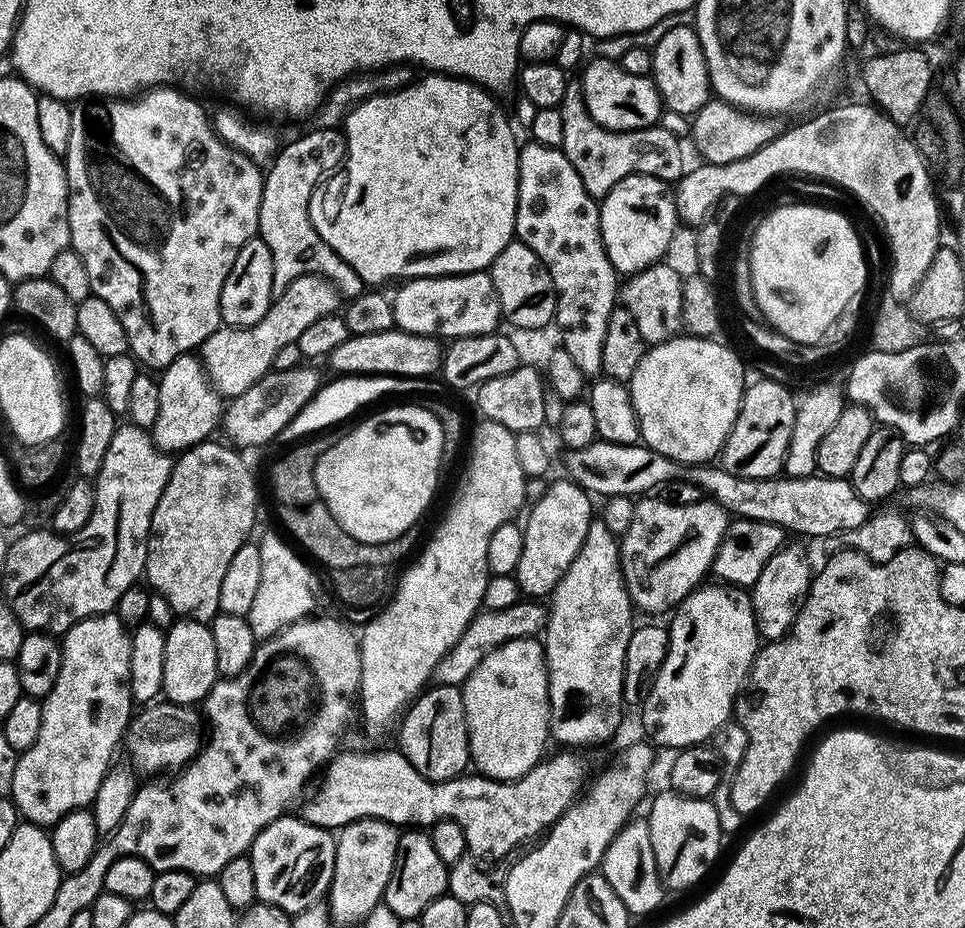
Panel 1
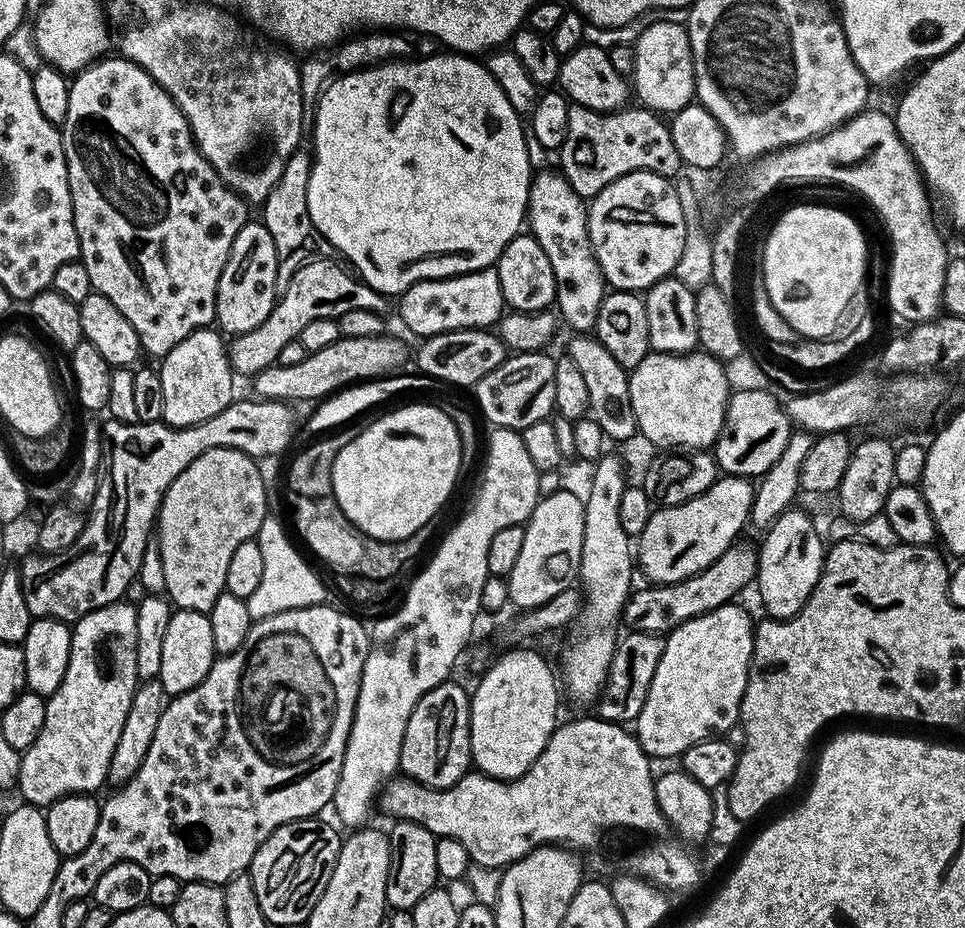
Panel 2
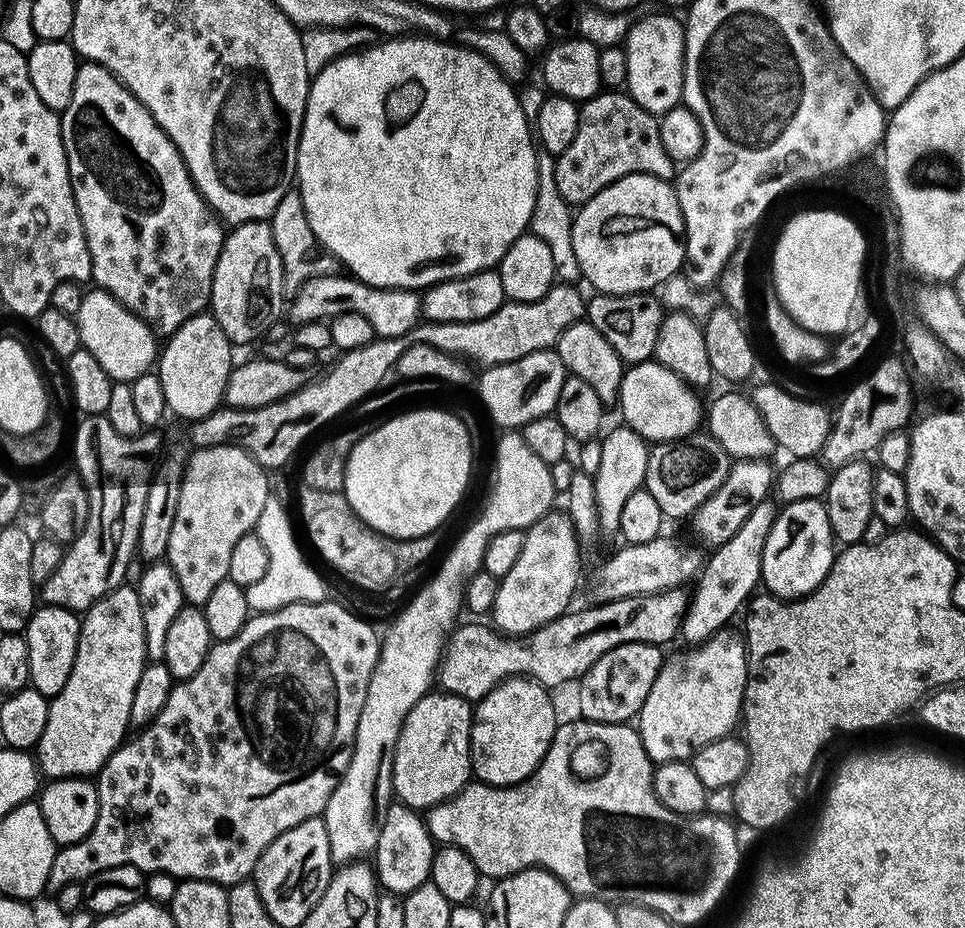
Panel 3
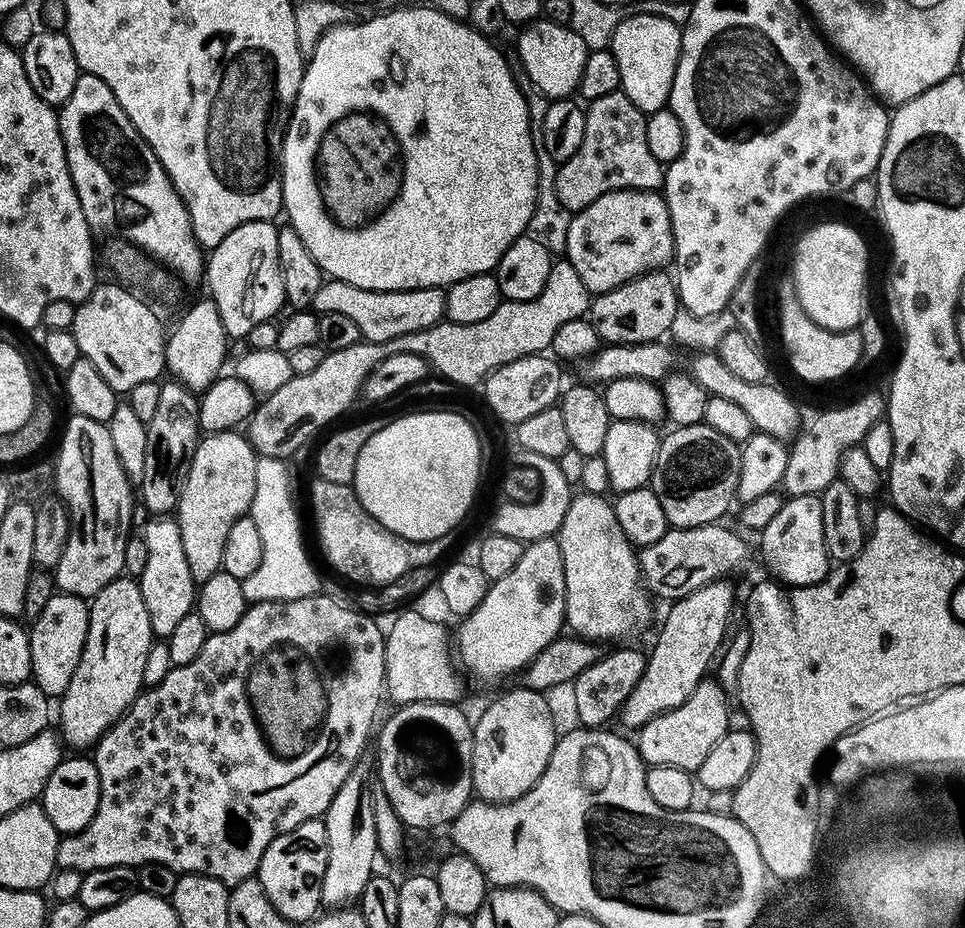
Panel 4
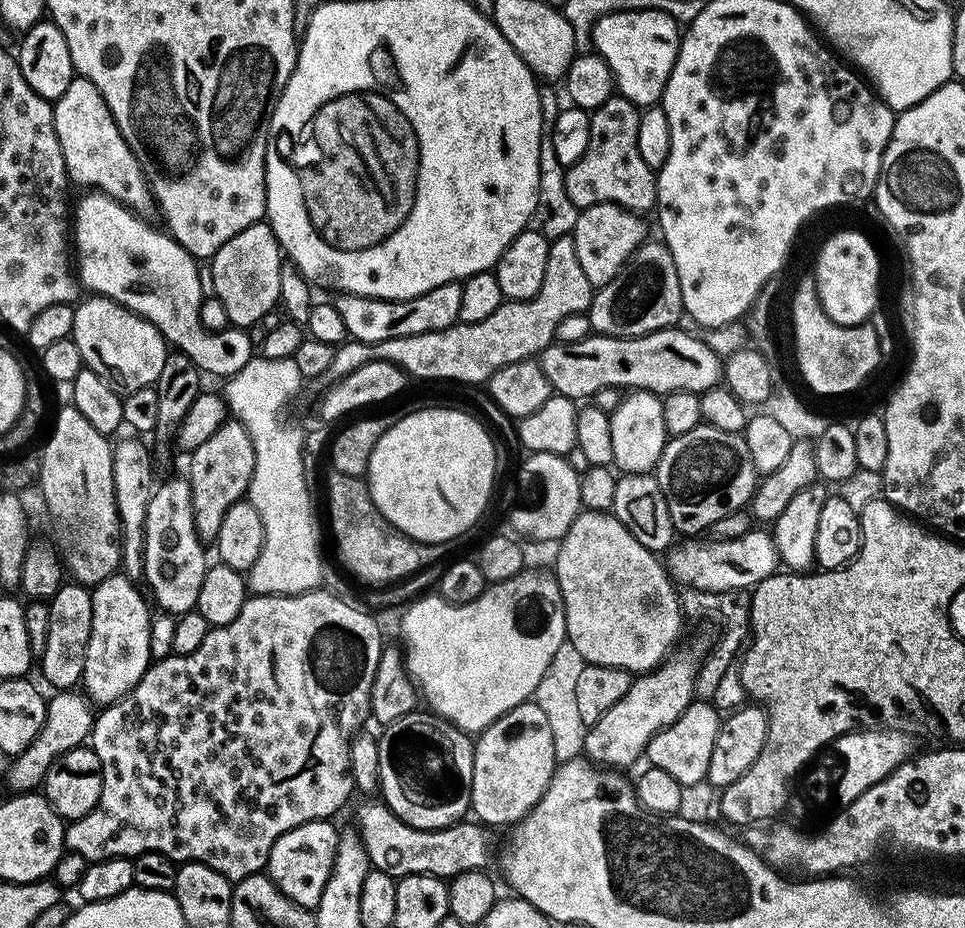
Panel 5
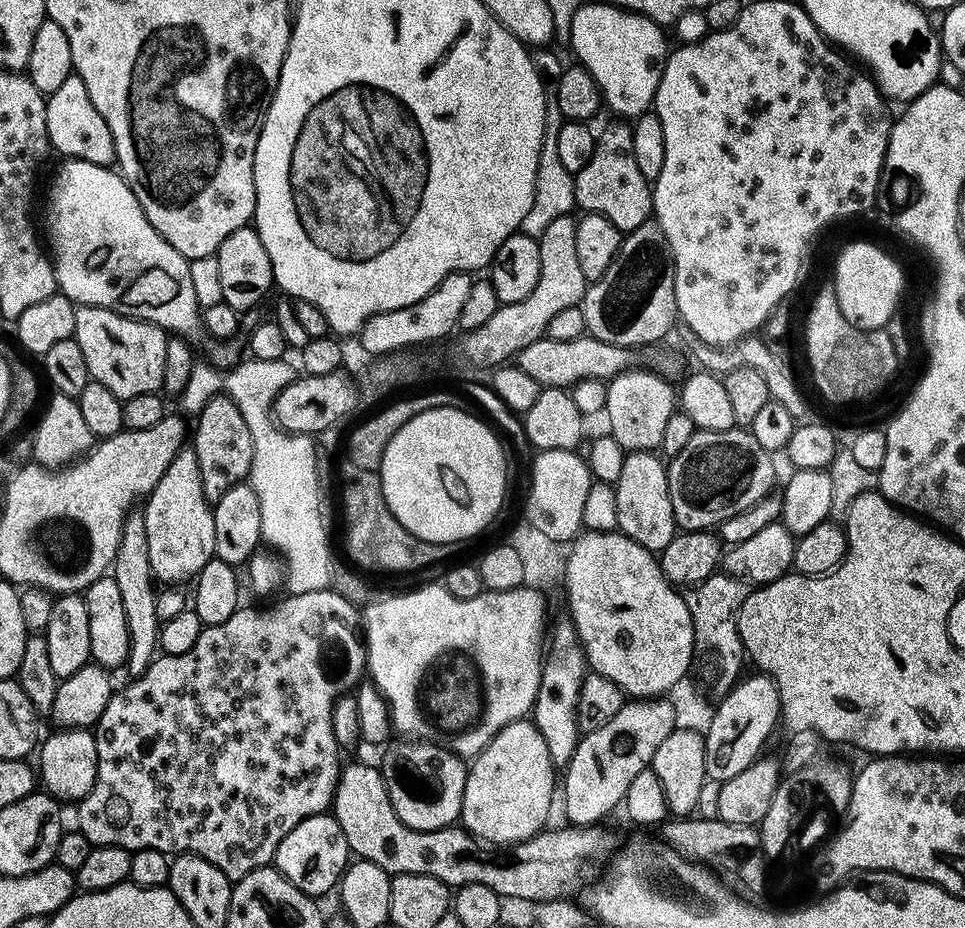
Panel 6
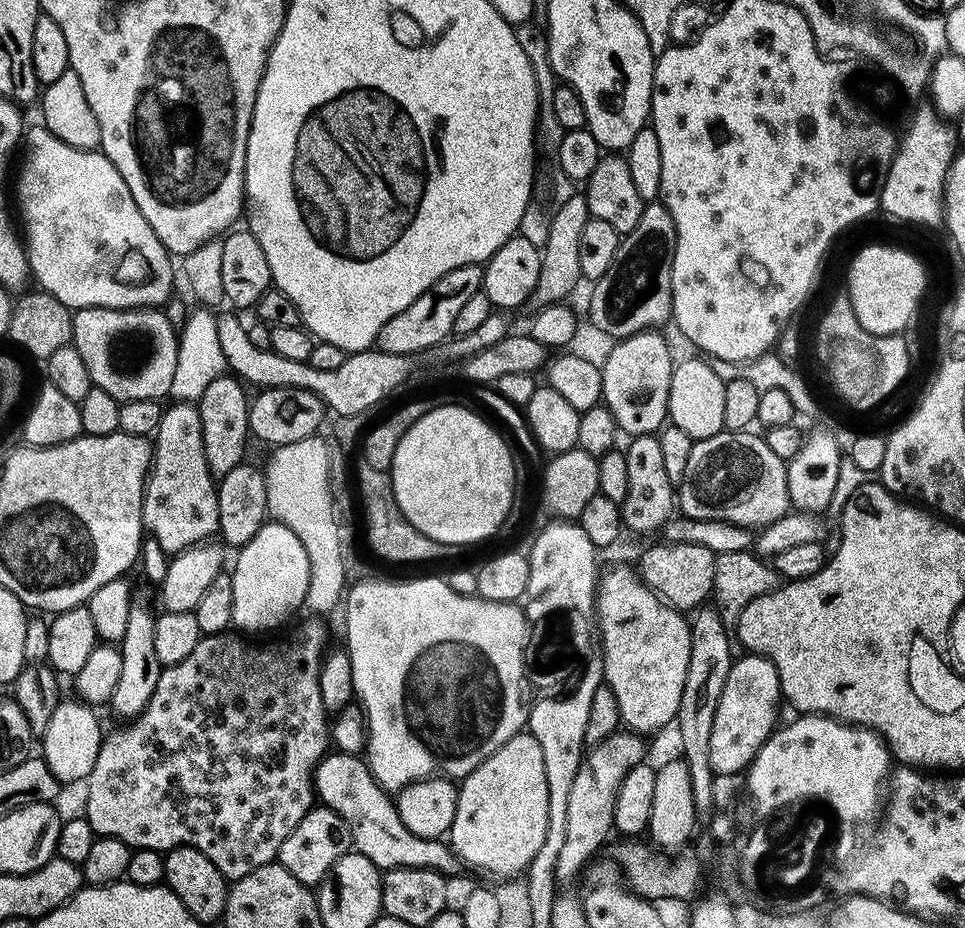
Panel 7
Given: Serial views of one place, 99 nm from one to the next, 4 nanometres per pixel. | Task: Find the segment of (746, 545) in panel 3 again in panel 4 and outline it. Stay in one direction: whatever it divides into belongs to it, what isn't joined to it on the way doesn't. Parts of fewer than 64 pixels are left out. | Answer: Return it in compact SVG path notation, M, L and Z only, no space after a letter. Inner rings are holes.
M727 579L715 580L689 596L683 596L671 605L664 616L664 625L647 653L648 665L634 686L634 694L626 700L618 713L626 727L638 730L650 718L674 710L694 694L700 681L709 675L708 667L728 632L732 620L732 607L736 604L736 592L728 585Z

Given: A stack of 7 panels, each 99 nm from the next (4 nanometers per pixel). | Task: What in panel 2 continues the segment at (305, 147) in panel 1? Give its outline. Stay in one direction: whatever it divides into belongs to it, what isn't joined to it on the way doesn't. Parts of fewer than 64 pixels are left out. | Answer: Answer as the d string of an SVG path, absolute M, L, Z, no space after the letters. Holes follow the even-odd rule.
M304 150L296 151L290 162L286 162L286 170L282 170L282 178L278 178L278 186L270 190L262 205L264 211L262 223L266 226L266 230L270 230L270 238L274 238L274 250L280 259L276 279L276 290L280 294L286 290L292 275L315 253L312 251L316 248L316 240L318 241L318 233L310 218L310 210L306 202L311 169L311 155Z

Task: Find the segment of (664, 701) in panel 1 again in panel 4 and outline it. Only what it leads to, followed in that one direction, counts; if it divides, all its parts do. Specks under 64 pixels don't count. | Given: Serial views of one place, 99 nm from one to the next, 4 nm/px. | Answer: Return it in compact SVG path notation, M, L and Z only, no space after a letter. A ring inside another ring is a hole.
M705 678L682 706L658 714L643 724L638 729L637 736L640 737L635 737L634 743L645 765L674 766L695 773L702 762L706 762L706 754L710 754L729 731L728 696L722 685L715 684L712 678Z

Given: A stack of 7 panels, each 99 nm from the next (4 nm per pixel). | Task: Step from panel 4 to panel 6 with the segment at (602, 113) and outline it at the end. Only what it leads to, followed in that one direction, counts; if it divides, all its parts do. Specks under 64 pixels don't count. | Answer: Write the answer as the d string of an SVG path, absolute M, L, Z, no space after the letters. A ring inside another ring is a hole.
M616 122L599 129L594 146L594 155L590 162L582 166L575 175L575 207L581 213L605 216L622 234L638 230L638 226L653 219L652 189L653 185L642 178L638 170L638 161L634 159L634 142L632 141L632 124Z

